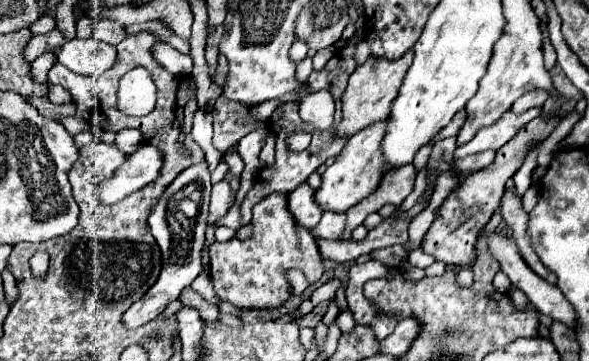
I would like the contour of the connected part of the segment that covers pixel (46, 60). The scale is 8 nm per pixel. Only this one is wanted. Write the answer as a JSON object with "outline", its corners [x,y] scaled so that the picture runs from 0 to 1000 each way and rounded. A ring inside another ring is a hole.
{"outline":[[[80,144],[53,175],[51,211],[65,230],[81,227],[81,199],[97,166],[97,144]]]}

